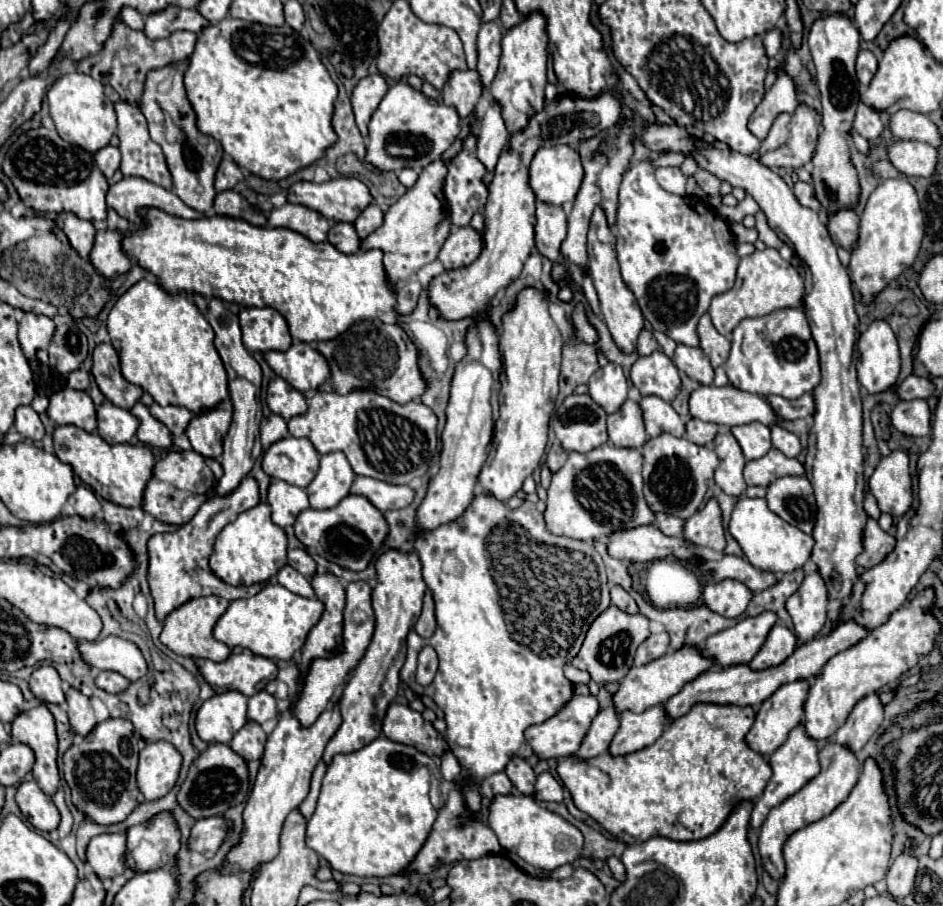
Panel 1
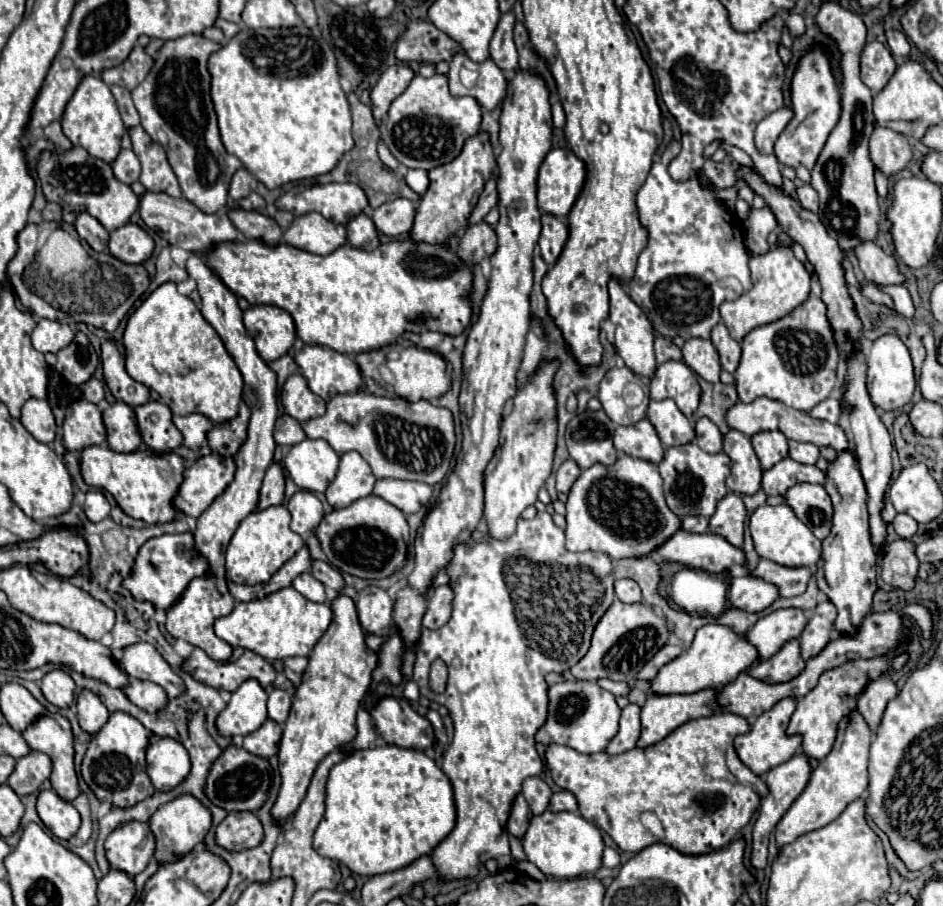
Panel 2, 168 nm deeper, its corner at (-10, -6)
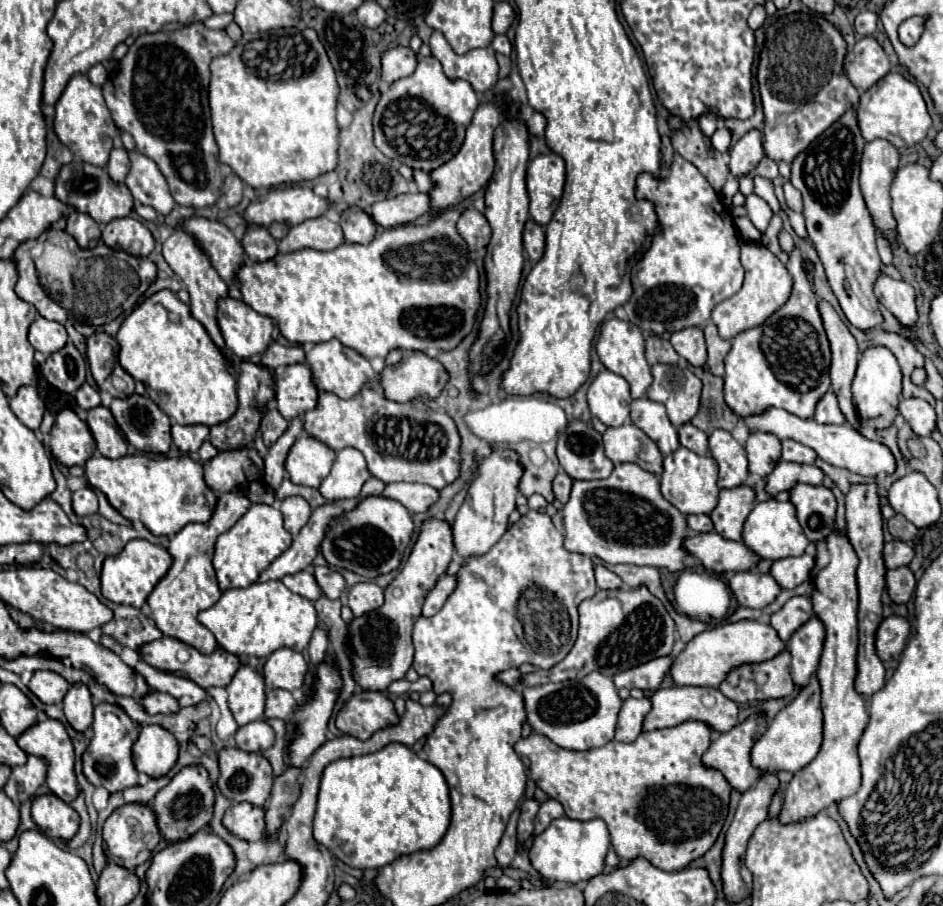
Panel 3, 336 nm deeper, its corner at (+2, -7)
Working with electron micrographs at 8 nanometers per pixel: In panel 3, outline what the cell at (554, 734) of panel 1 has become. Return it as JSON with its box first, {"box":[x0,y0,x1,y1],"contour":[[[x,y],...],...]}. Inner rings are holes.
{"box":[522,672,622,750],"contour":[[[590,672],[580,680],[544,684],[540,688],[524,688],[522,698],[532,730],[548,736],[554,744],[562,748],[592,750],[614,740],[622,698],[618,696],[612,678],[600,672]]]}

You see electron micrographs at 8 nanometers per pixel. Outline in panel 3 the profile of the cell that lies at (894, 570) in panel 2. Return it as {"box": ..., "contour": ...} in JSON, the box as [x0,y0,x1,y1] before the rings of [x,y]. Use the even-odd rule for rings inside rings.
{"box":[886,566,916,604],"contour":[[[904,566],[904,568],[886,572],[886,586],[888,586],[888,594],[890,594],[892,602],[906,604],[914,594],[916,580],[914,580],[914,574],[910,572],[910,568]]]}

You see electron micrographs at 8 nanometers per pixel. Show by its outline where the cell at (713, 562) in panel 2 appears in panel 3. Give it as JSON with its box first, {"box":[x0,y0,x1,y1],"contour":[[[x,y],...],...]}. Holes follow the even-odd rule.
{"box":[686,532,762,574],"contour":[[[718,532],[692,534],[686,540],[686,548],[694,558],[702,560],[708,572],[714,572],[714,574],[752,570],[762,560],[744,542],[726,540]]]}

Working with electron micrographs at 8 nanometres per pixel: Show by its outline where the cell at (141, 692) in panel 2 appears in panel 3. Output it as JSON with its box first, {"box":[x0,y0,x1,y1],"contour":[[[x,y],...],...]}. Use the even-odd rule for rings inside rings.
{"box":[142,692,180,714],"contour":[[[150,692],[144,700],[142,700],[142,706],[146,708],[148,714],[176,714],[180,710],[180,704],[176,698],[172,698],[170,694],[164,694],[164,692]]]}

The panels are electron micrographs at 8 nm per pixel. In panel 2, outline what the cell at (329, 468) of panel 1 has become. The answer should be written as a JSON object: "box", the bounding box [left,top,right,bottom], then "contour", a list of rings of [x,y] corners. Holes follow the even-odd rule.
{"box":[326,451,376,509],"contour":[[[348,451],[340,455],[340,469],[336,479],[326,489],[326,501],[334,509],[348,507],[350,503],[364,499],[372,493],[376,477],[360,453]]]}

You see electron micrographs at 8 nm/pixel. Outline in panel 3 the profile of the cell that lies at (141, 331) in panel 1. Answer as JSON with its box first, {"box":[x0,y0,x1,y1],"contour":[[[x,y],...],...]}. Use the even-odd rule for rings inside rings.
{"box":[118,290,238,426],"contour":[[[160,290],[144,300],[120,326],[118,360],[122,368],[146,384],[148,396],[172,422],[216,426],[232,418],[238,408],[236,370],[212,342],[206,328],[192,316],[190,306],[174,292]]]}

